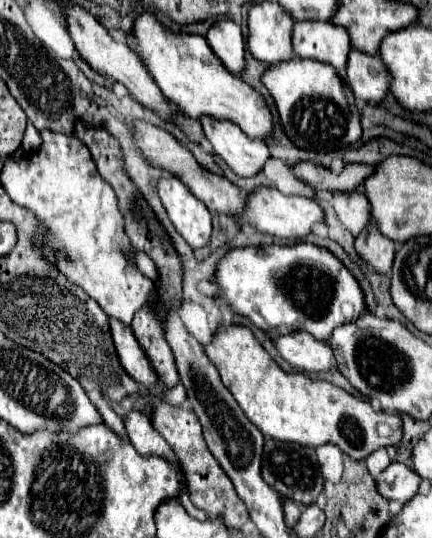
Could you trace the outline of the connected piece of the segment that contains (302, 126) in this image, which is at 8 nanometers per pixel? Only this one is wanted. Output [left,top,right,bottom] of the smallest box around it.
[261,60,361,152]

